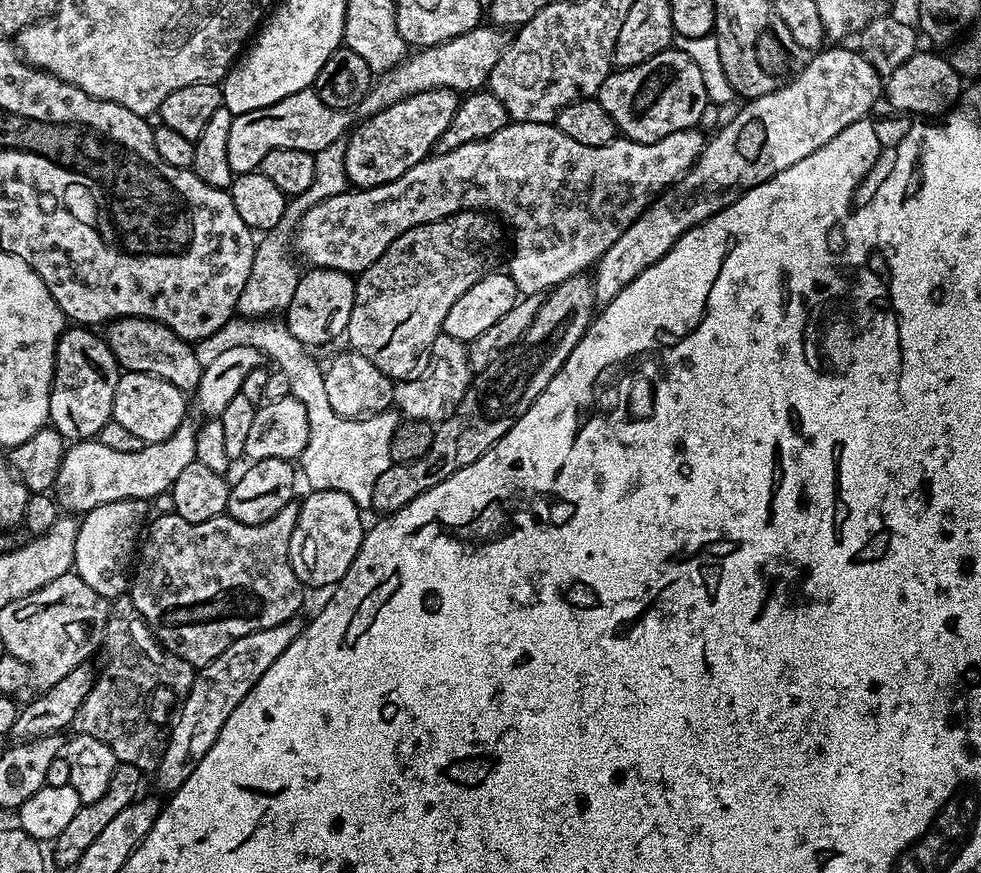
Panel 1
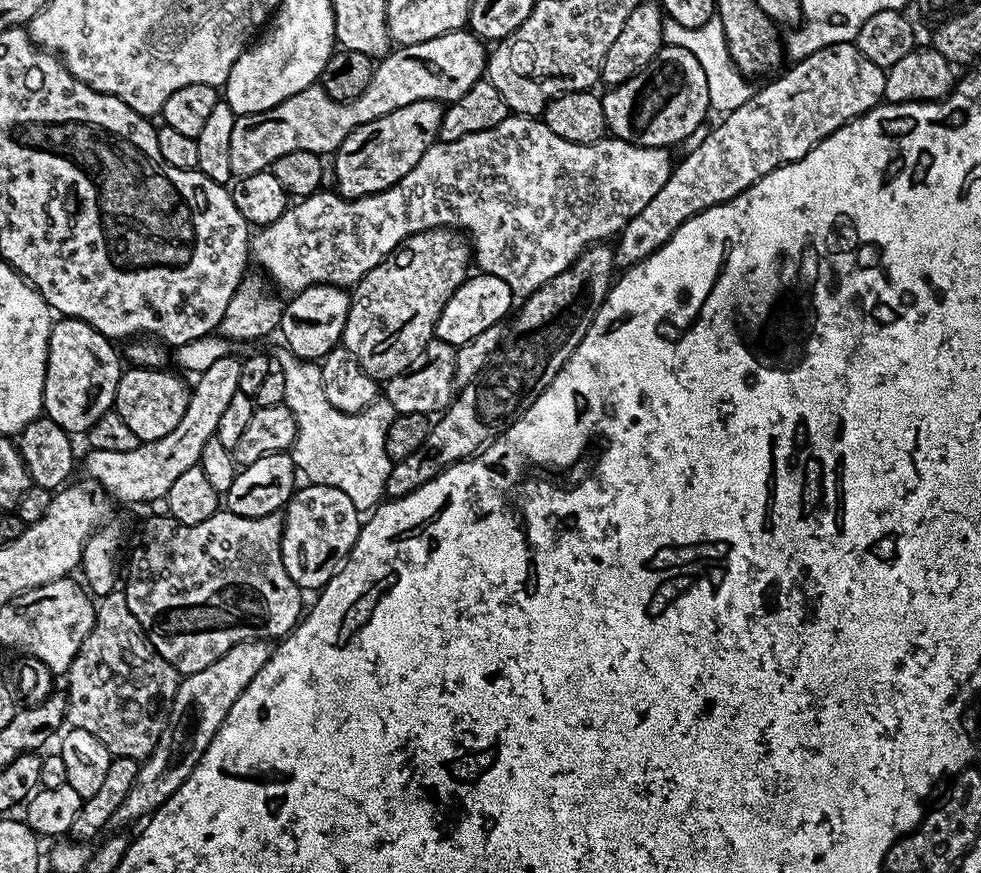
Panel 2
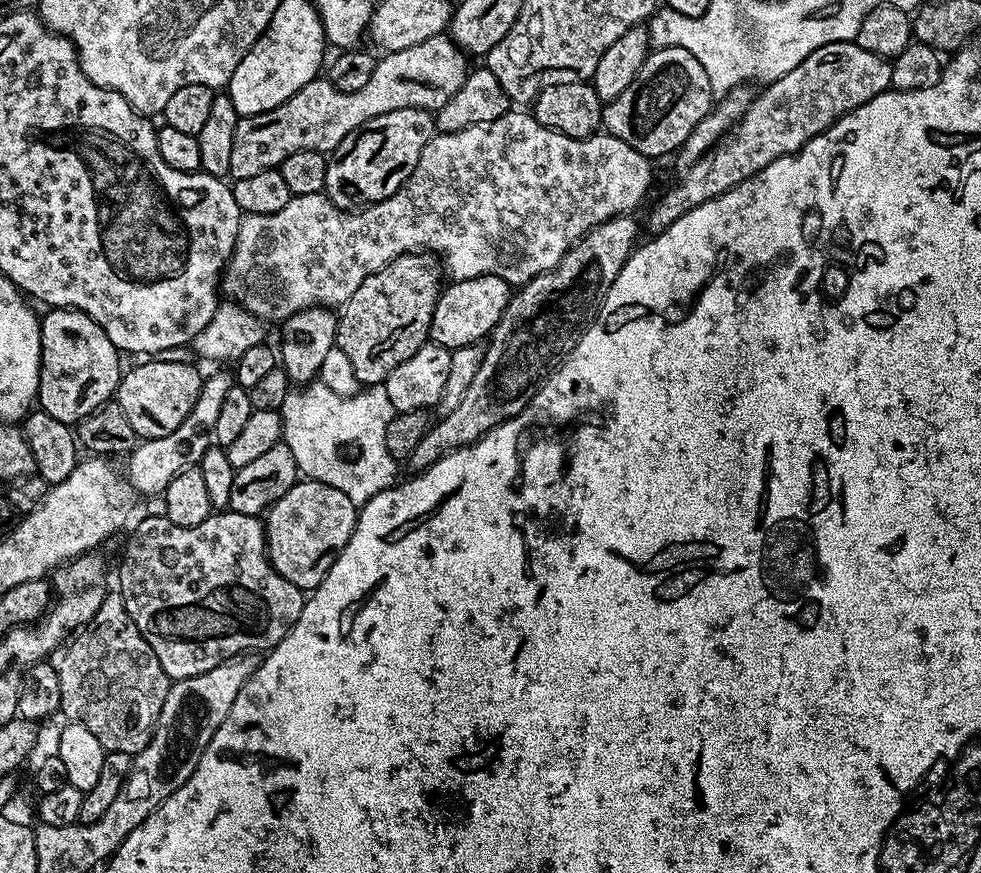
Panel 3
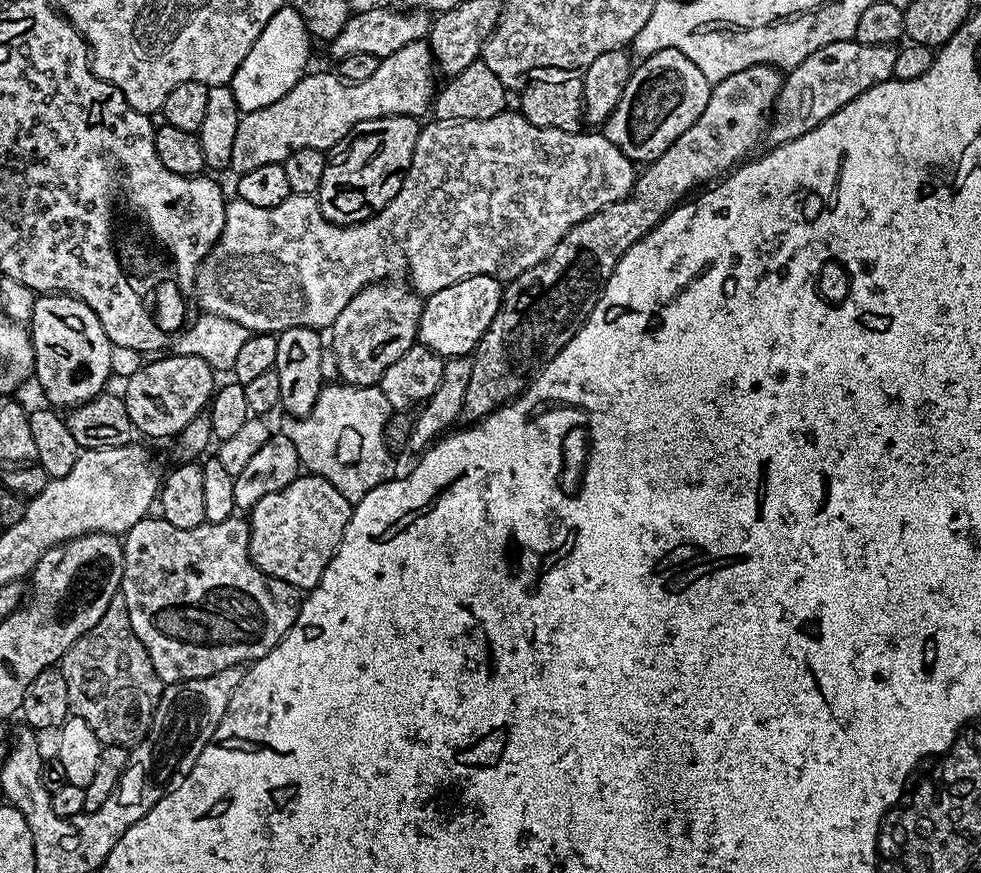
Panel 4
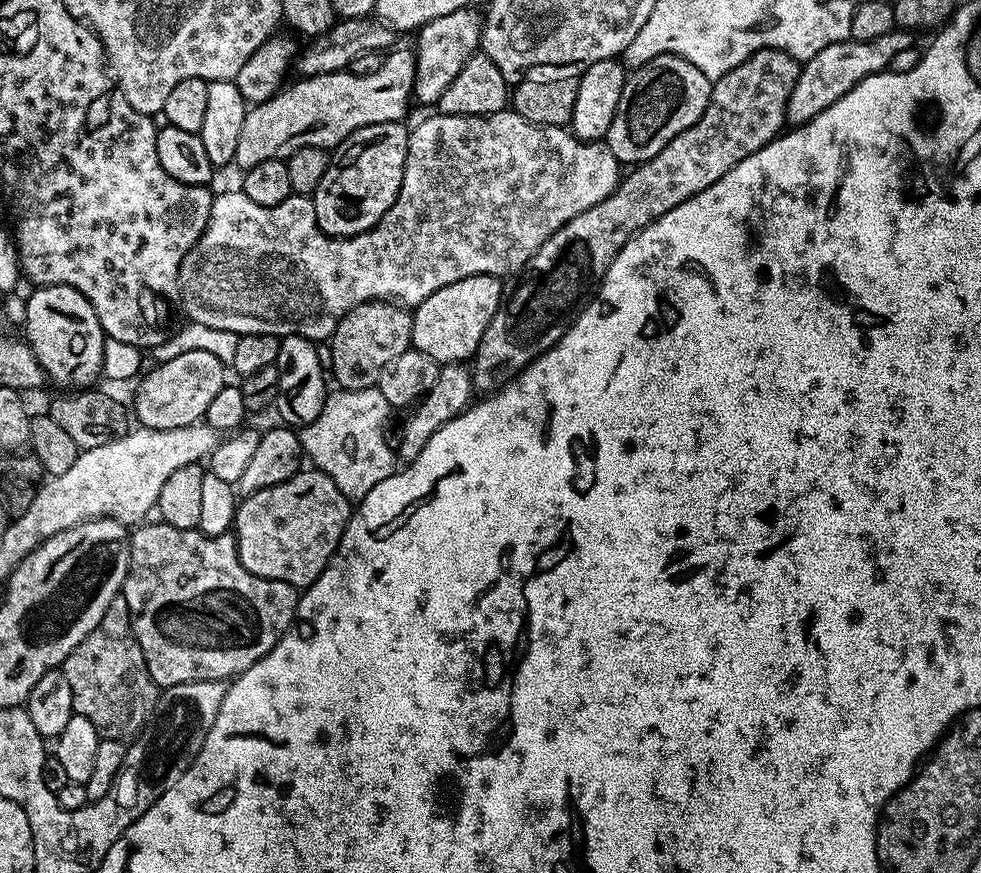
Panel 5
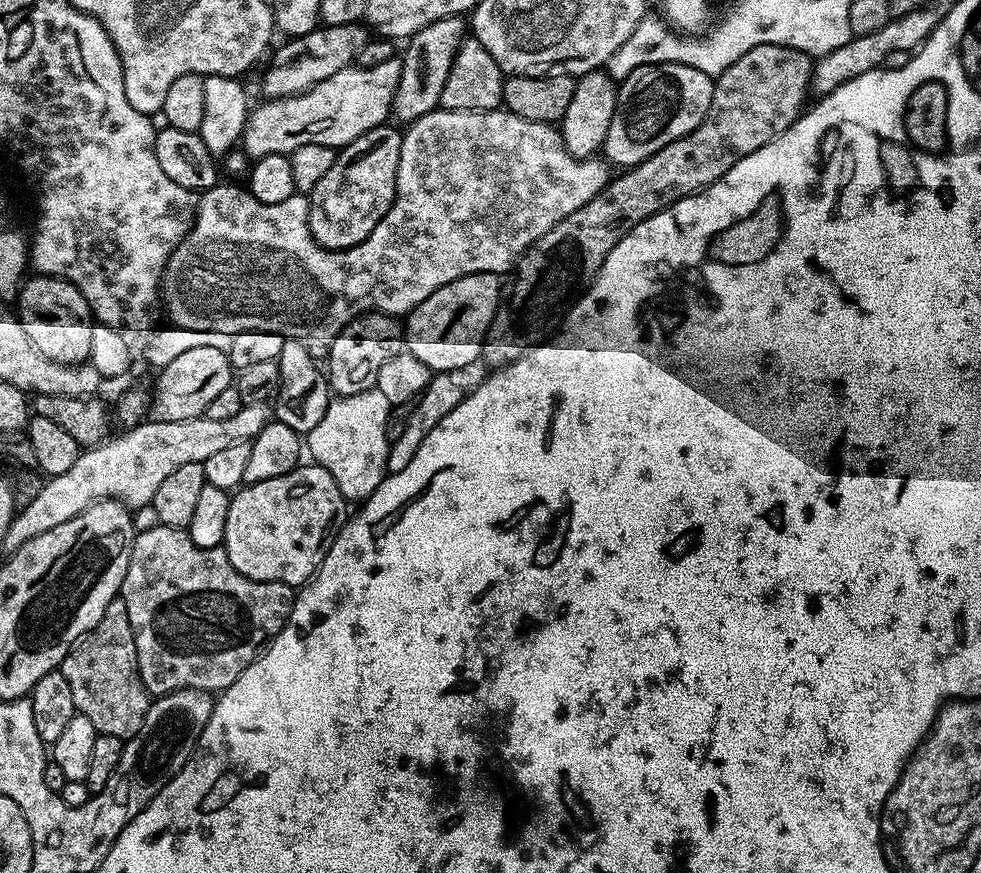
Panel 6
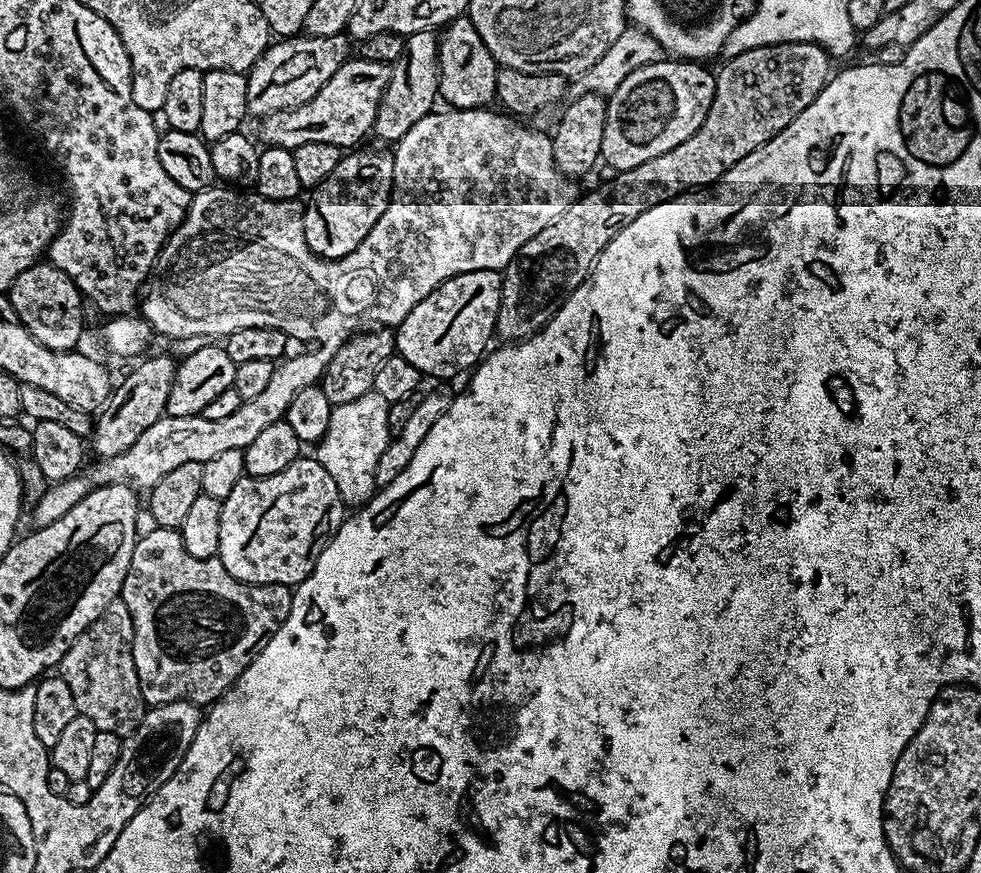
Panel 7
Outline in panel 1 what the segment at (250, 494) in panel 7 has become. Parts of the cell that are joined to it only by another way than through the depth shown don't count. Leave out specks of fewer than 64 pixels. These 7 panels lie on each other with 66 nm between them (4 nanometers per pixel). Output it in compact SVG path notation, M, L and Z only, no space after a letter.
M322 489L309 491L305 500L299 501L300 513L298 514L298 526L294 526L294 534L290 538L290 562L294 566L294 574L300 580L301 585L312 588L324 588L339 584L340 579L350 570L354 558L364 541L366 523L362 517L362 509L357 506L350 495L339 493L338 490Z

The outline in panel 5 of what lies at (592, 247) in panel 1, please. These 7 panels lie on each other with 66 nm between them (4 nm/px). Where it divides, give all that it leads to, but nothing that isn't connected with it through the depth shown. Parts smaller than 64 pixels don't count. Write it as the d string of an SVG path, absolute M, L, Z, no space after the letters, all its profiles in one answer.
M505 110L495 112L489 116L446 116L435 114L428 116L415 129L408 133L408 157L402 186L394 206L384 215L369 232L363 232L357 236L327 236L318 226L314 206L311 199L306 196L292 195L286 198L286 202L278 202L278 206L258 206L258 202L250 202L243 190L236 192L224 192L217 195L212 201L210 218L206 230L198 238L198 242L184 255L180 263L178 277L178 293L180 292L180 304L191 323L201 323L202 326L212 327L214 330L232 331L237 334L245 332L265 332L278 337L301 336L313 342L324 342L331 337L332 331L338 326L338 322L350 310L354 310L360 304L371 300L386 300L400 298L407 288L415 286L419 280L428 276L428 292L442 290L442 286L450 286L450 282L458 282L462 278L471 276L494 276L497 278L515 277L526 266L526 262L570 218L578 218L582 210L590 210L590 206L598 206L607 196L612 195L617 184L622 179L622 165L614 158L604 142L581 142L576 136L570 134L567 127L544 128L541 124L526 122L516 112Z

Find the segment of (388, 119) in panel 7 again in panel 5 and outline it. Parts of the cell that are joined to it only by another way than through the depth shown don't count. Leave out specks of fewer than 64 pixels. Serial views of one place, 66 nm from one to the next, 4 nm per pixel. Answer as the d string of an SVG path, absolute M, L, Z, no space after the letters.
M475 8L454 10L454 14L442 14L442 18L434 18L426 22L418 30L415 37L416 77L412 94L415 103L439 105L442 94L446 94L446 86L458 78L458 70L470 62L470 58L481 51L480 32L484 29L481 13Z

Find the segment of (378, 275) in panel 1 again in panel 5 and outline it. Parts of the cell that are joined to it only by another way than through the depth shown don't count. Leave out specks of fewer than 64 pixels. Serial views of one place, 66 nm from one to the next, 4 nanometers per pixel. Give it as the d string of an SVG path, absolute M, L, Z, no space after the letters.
M391 299L360 304L338 322L330 343L333 352L331 379L333 376L341 389L358 391L371 388L382 374L382 366L412 347L412 312Z

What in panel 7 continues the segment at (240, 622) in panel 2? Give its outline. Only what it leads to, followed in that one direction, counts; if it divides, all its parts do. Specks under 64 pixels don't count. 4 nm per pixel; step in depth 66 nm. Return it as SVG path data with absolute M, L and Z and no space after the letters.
M157 528L152 534L137 539L134 554L130 558L130 570L126 570L124 585L119 594L119 599L126 602L126 610L130 610L130 618L134 622L134 666L138 670L140 689L145 705L155 706L185 700L191 704L211 706L231 688L232 683L240 677L250 666L250 662L259 654L261 646L275 634L286 622L292 605L293 589L287 584L247 584L230 574L226 566L216 556L210 558L194 558L194 554L186 554L186 546L182 542L179 531L175 528Z

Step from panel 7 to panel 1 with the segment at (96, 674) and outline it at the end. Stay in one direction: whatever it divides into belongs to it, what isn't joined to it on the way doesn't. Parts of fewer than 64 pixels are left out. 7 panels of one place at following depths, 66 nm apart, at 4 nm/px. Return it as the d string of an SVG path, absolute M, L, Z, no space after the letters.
M127 595L117 596L111 605L104 627L103 652L108 661L104 669L99 669L95 684L78 710L75 731L82 736L98 738L98 742L106 742L106 746L114 750L119 763L138 766L144 774L151 773L160 765L166 742L172 733L172 721L184 705L186 694L190 694L197 669L190 662L164 651L147 624L141 620L138 610L132 607L132 601Z

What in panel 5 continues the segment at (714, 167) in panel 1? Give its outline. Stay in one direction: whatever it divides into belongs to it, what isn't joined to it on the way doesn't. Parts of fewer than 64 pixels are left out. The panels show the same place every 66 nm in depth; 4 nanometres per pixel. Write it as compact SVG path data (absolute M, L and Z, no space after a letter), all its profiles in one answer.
M894 30L890 34L882 34L882 38L873 40L847 39L837 44L826 46L814 54L814 58L803 61L798 82L790 94L787 123L792 126L809 124L826 106L834 106L842 94L854 90L858 82L870 78L874 74L885 71L889 67L894 54L913 47L913 33L908 30Z

